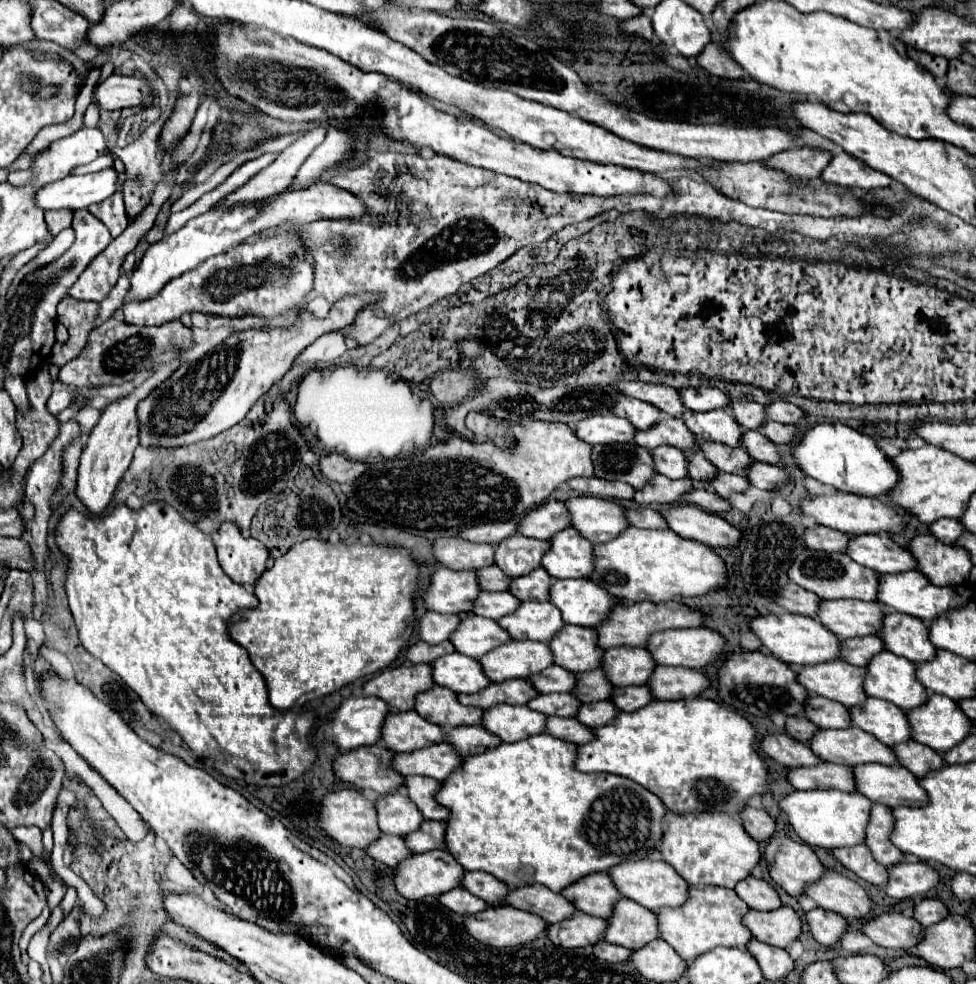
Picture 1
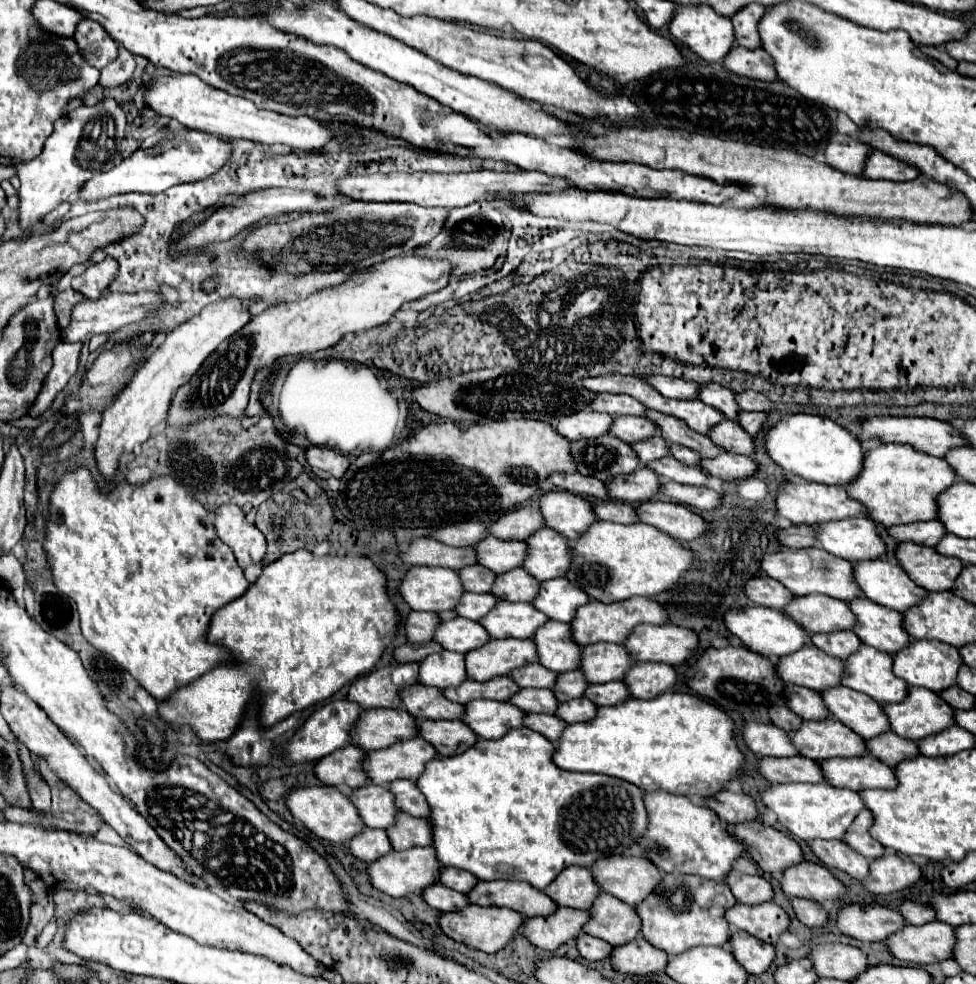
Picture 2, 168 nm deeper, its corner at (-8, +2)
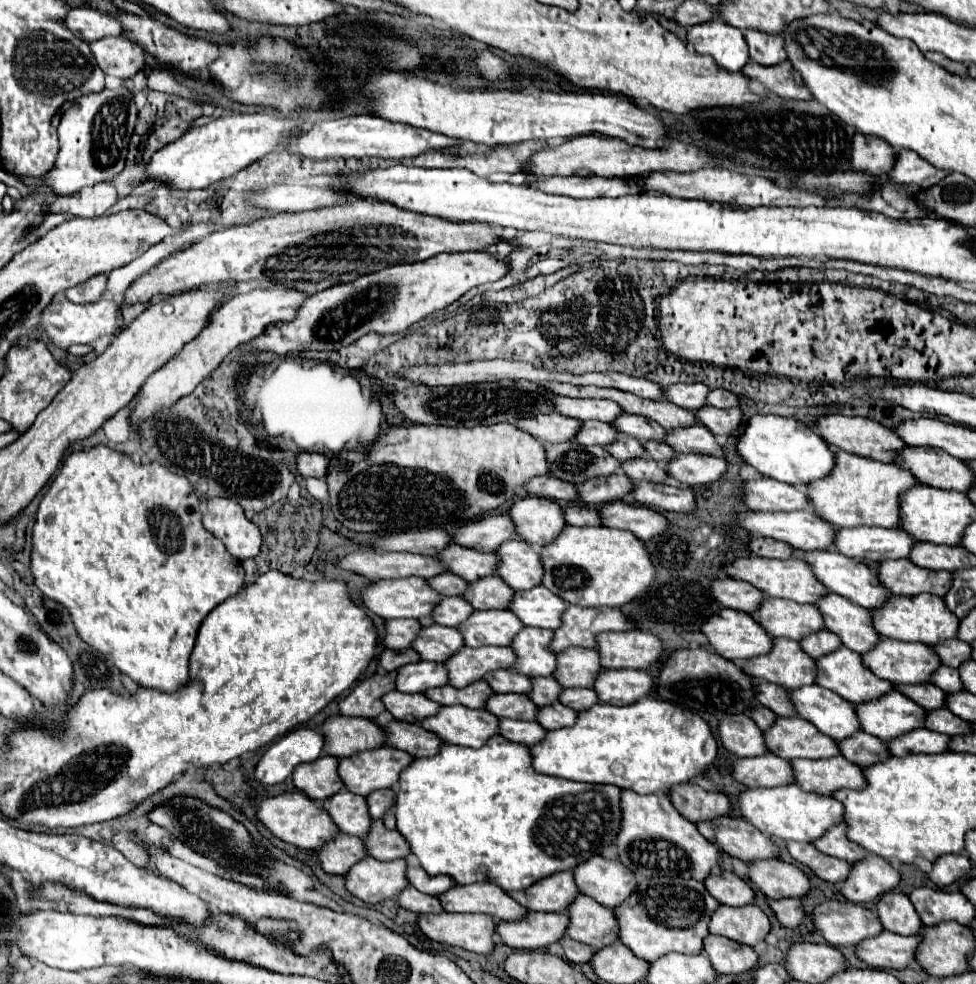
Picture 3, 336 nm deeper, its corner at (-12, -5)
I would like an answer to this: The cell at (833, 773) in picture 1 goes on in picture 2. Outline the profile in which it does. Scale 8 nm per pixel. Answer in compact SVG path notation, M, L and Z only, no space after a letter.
M803 755L795 757L763 757L759 761L759 773L771 783L825 783L821 765Z

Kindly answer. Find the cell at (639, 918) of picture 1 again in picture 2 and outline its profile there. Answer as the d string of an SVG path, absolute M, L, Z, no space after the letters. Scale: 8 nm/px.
M601 893L593 903L591 921L583 931L617 947L641 937L641 919L637 919L635 907L621 903L621 899L609 893Z

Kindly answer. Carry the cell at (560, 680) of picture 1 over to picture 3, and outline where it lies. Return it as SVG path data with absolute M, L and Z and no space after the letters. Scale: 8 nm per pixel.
M495 670L493 674L485 674L485 682L497 694L501 694L501 692L527 694L531 690L531 678L527 678L523 674L517 674L513 670Z

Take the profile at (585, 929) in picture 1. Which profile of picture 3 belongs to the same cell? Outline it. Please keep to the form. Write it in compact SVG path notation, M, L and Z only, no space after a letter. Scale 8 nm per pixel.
M527 912L523 918L513 922L497 922L495 932L501 942L517 950L539 950L551 942L563 938L569 924L567 914L557 912Z

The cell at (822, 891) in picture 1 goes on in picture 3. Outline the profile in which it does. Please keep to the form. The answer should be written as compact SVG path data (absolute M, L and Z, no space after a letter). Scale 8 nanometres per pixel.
M777 858L753 860L747 864L749 880L773 900L779 898L801 898L809 892L809 878L793 864Z

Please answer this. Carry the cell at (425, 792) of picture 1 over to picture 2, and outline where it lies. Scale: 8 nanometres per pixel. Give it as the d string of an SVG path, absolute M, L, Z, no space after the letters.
M397 779L391 783L391 791L395 795L397 807L413 817L429 819L429 803L425 803L425 797L421 791L417 791L415 781L409 779Z

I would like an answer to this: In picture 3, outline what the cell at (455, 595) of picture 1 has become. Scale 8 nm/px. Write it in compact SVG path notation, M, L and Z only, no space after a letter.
M401 578L401 580L377 580L369 584L361 592L361 602L365 608L369 608L373 614L389 620L389 618L423 618L433 612L433 606L441 600L441 594L437 594L429 584L425 584L425 578Z

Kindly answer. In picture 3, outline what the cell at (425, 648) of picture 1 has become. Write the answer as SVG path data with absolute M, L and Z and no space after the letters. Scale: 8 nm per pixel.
M383 650L383 654L379 656L379 666L385 668L387 672L391 670L397 670L405 664L411 664L411 662L419 662L419 654L415 650Z

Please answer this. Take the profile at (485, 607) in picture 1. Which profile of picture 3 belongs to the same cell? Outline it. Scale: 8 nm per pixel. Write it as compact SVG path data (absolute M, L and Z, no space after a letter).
M441 598L441 602L433 608L433 622L441 626L459 626L473 614L473 608L469 602L461 602L461 598Z

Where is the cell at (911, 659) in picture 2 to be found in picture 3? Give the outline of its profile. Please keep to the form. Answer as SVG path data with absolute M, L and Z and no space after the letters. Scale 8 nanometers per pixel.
M879 638L879 642L865 654L861 654L863 664L879 678L889 680L891 684L921 684L929 682L929 676L939 668L939 658L937 654L917 642L901 642L901 640L891 640L891 638Z

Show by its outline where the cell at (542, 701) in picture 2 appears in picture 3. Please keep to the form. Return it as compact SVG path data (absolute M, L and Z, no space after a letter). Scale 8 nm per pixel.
M493 694L485 706L497 718L515 720L535 720L537 706L525 694Z

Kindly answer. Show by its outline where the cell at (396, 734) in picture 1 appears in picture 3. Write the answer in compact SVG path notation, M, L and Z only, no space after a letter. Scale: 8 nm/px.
M331 716L321 724L321 734L325 734L323 754L345 758L363 750L373 750L383 744L383 732L373 720Z

